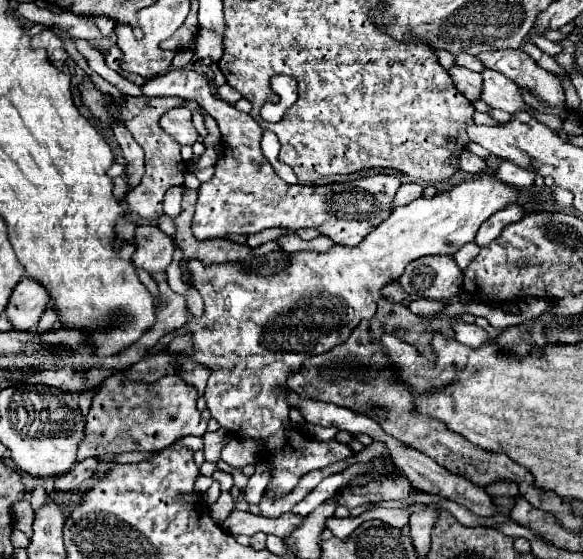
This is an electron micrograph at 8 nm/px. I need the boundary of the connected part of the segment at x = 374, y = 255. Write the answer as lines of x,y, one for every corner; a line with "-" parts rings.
477,172
465,178
461,184
453,186
451,190
445,190
431,198
421,196
405,206
397,206
391,216
383,220
355,248
333,246
325,254
297,252
291,256
287,272
279,272
275,276
249,274
243,270
241,264
203,266
199,260
187,262
187,268
193,276
193,286
203,296
205,312
201,318
189,320
187,326
183,326
181,330
191,330
195,334
195,350
191,354
191,360
213,370
205,388
207,408
211,416
231,434
257,440
265,446
265,464
271,470
271,478
265,490
267,498
283,498
297,486
301,476
305,476
307,472
321,470
325,466
355,456
349,444
341,444
337,440
321,442
315,438
307,438
295,428
289,418
289,404
283,400
283,396
277,394
279,384
285,384
287,374
299,370
307,358
329,352
337,344
343,344
361,320
373,318
377,310
377,300
381,298
381,286
399,278
411,260
429,254
453,256
461,246
475,240
479,226
489,216
493,216
497,210
517,204
517,198
517,186
499,180
493,172

